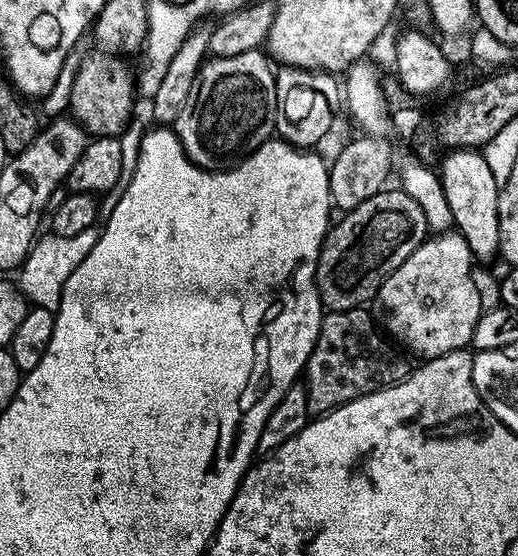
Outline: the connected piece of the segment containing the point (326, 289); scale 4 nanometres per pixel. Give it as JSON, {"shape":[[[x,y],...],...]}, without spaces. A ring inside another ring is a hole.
{"shape":[[[401,190],[378,192],[342,219],[323,239],[315,271],[315,285],[319,287],[323,307],[332,312],[370,305],[385,278],[389,278],[429,236],[425,210]]]}

